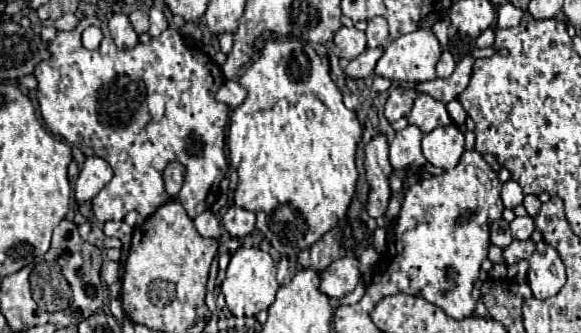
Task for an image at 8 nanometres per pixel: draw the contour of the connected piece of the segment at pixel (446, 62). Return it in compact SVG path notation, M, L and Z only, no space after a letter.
M443 51L439 63L437 63L437 77L449 77L455 69L455 61L453 61L453 55L449 51Z

